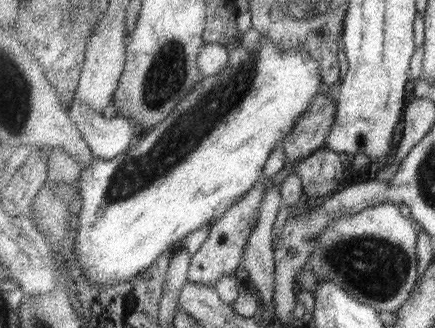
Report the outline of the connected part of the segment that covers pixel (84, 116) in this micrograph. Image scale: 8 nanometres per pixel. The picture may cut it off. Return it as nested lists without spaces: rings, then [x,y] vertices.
[[[77,97],[68,104],[68,110],[95,157],[109,161],[131,149],[137,129],[129,118],[123,115],[104,117],[101,111],[91,109]]]

